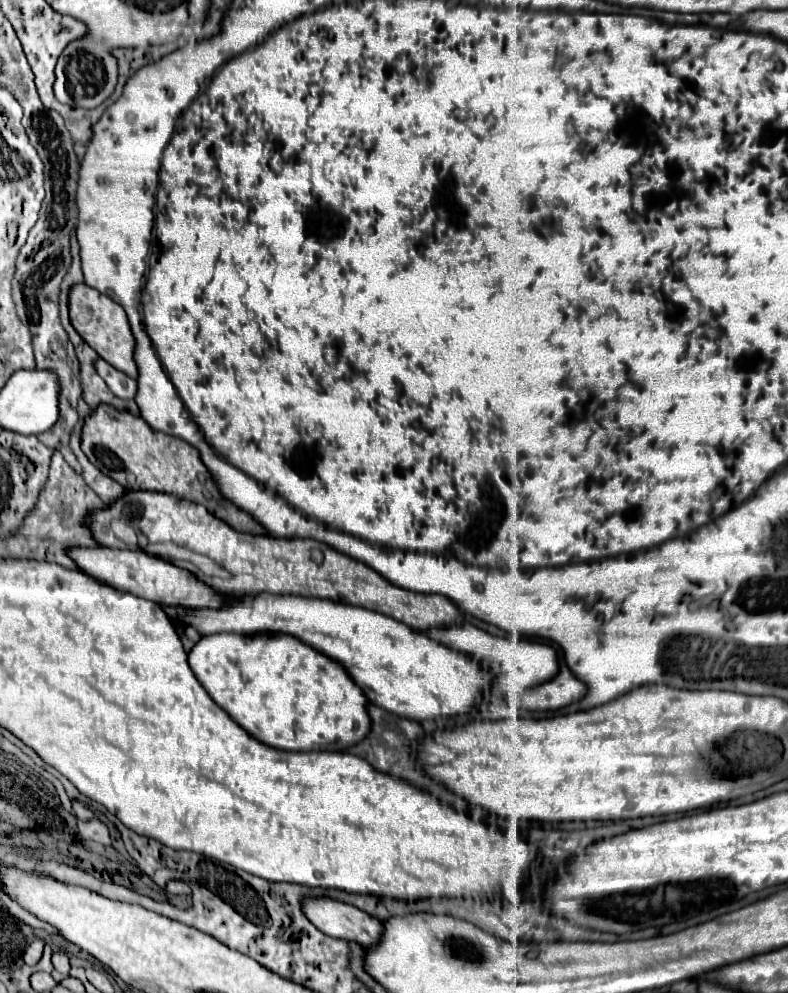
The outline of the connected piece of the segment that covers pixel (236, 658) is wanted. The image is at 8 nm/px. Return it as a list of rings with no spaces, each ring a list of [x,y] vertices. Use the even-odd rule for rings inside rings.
[[[206,635],[188,653],[188,663],[208,695],[244,727],[248,735],[268,747],[282,751],[344,751],[352,743],[358,743],[364,731],[368,731],[368,715],[364,715],[366,699],[360,695],[356,683],[344,675],[344,667],[332,663],[332,659],[324,659],[324,655],[290,635]]]

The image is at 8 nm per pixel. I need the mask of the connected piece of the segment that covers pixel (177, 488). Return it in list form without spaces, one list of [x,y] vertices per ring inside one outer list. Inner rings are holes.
[[[100,403],[92,409],[90,415],[84,417],[84,427],[80,435],[80,447],[88,459],[94,459],[94,465],[108,477],[116,479],[120,485],[126,485],[128,491],[162,491],[174,495],[178,499],[200,501],[212,515],[230,523],[232,529],[240,533],[264,533],[266,529],[258,525],[248,513],[240,511],[228,499],[224,499],[216,491],[216,483],[210,477],[208,469],[200,461],[198,451],[186,441],[152,431],[152,427],[142,419],[128,411],[116,411],[108,403]]]

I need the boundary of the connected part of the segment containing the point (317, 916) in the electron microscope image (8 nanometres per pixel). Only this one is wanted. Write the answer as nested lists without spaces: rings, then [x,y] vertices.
[[[306,897],[302,903],[304,915],[326,935],[356,941],[364,949],[374,945],[382,935],[382,921],[356,909],[354,905],[330,897]]]

